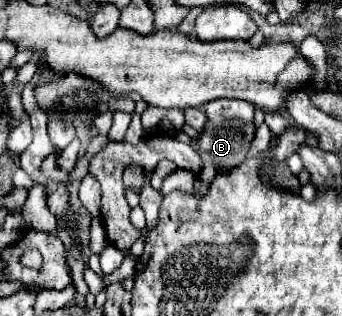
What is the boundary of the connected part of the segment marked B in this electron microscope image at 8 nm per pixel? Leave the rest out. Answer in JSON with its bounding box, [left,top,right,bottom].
[185,100,255,182]

